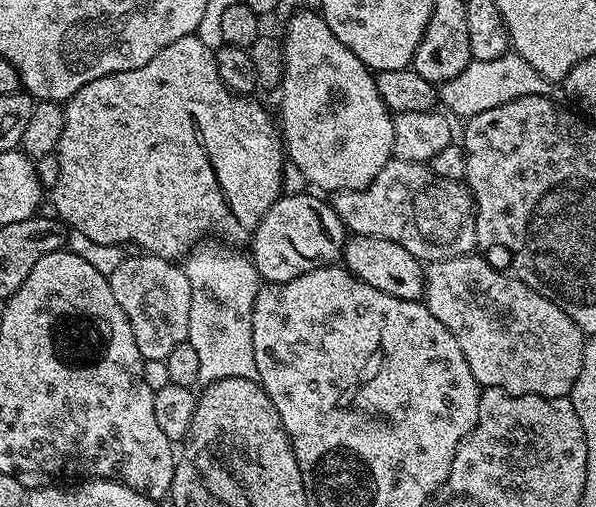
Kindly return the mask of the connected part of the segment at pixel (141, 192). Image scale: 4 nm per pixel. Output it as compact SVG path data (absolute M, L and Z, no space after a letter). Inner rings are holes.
M195 34L182 36L182 40L174 40L174 44L166 44L166 48L162 48L162 52L158 52L158 56L154 56L154 60L150 60L150 64L142 64L142 68L114 72L110 76L90 80L90 84L82 84L82 88L78 88L78 92L74 92L74 96L63 103L64 127L60 143L56 146L60 171L58 172L58 184L51 187L50 190L50 198L52 194L52 202L56 205L57 212L55 211L55 213L58 215L59 221L63 222L65 227L82 232L82 236L94 240L94 244L114 244L123 247L124 242L133 242L134 245L140 246L136 248L141 251L153 254L155 258L169 260L183 259L197 243L212 236L208 234L217 234L218 237L225 238L228 242L247 243L249 238L242 232L238 216L230 214L228 206L222 200L222 182L220 180L224 176L224 190L240 192L240 212L248 212L248 222L254 222L252 227L257 229L262 216L266 216L268 209L276 203L277 198L281 197L286 165L285 143L281 131L274 118L274 123L272 123L272 118L264 111L263 104L255 102L256 100L252 96L236 94L230 88L226 88L226 84L222 84L222 76L218 76L215 53L210 48L206 48L206 44L202 44L202 40ZM152 118L172 118L172 122L166 128L168 138L162 138L162 128L152 128ZM178 118L206 118L208 120L208 124L206 124L208 126L206 128L208 144L206 142L182 142L182 140L192 140L192 136L188 132L182 134L178 130L178 128L182 128L180 124L176 124L176 122L180 122ZM208 148L214 150L214 162L212 162Z

